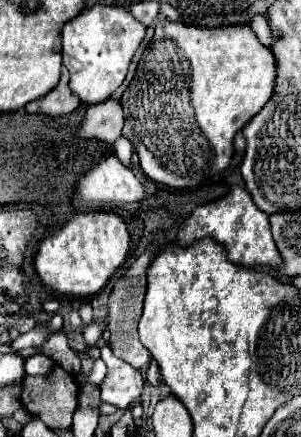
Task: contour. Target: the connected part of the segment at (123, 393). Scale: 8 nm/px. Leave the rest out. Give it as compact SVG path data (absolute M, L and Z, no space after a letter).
M108 345L100 347L102 359L108 367L106 379L100 383L102 401L116 405L118 409L128 409L132 401L138 401L144 389L144 377L138 369L118 359Z

